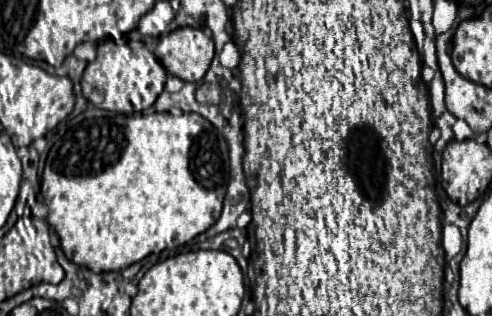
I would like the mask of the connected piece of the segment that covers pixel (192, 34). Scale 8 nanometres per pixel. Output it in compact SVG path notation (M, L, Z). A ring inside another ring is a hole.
M177 28L161 38L159 46L155 48L157 60L169 70L169 74L185 80L185 82L201 82L205 72L209 70L209 64L213 60L213 40L199 28Z

